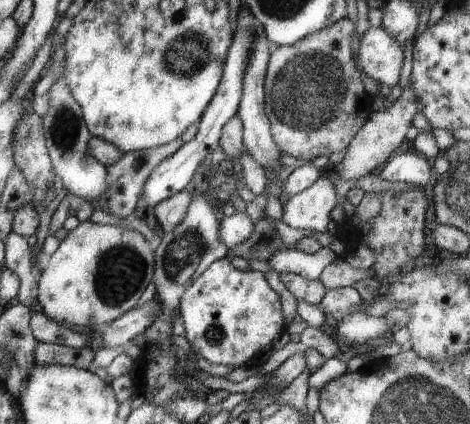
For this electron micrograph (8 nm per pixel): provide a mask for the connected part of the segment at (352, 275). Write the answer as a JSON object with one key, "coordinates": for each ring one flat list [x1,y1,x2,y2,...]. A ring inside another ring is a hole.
{"coordinates":[[337,258,322,270,319,278,327,290,351,286,356,281,374,277,375,268,356,269,345,259]]}

